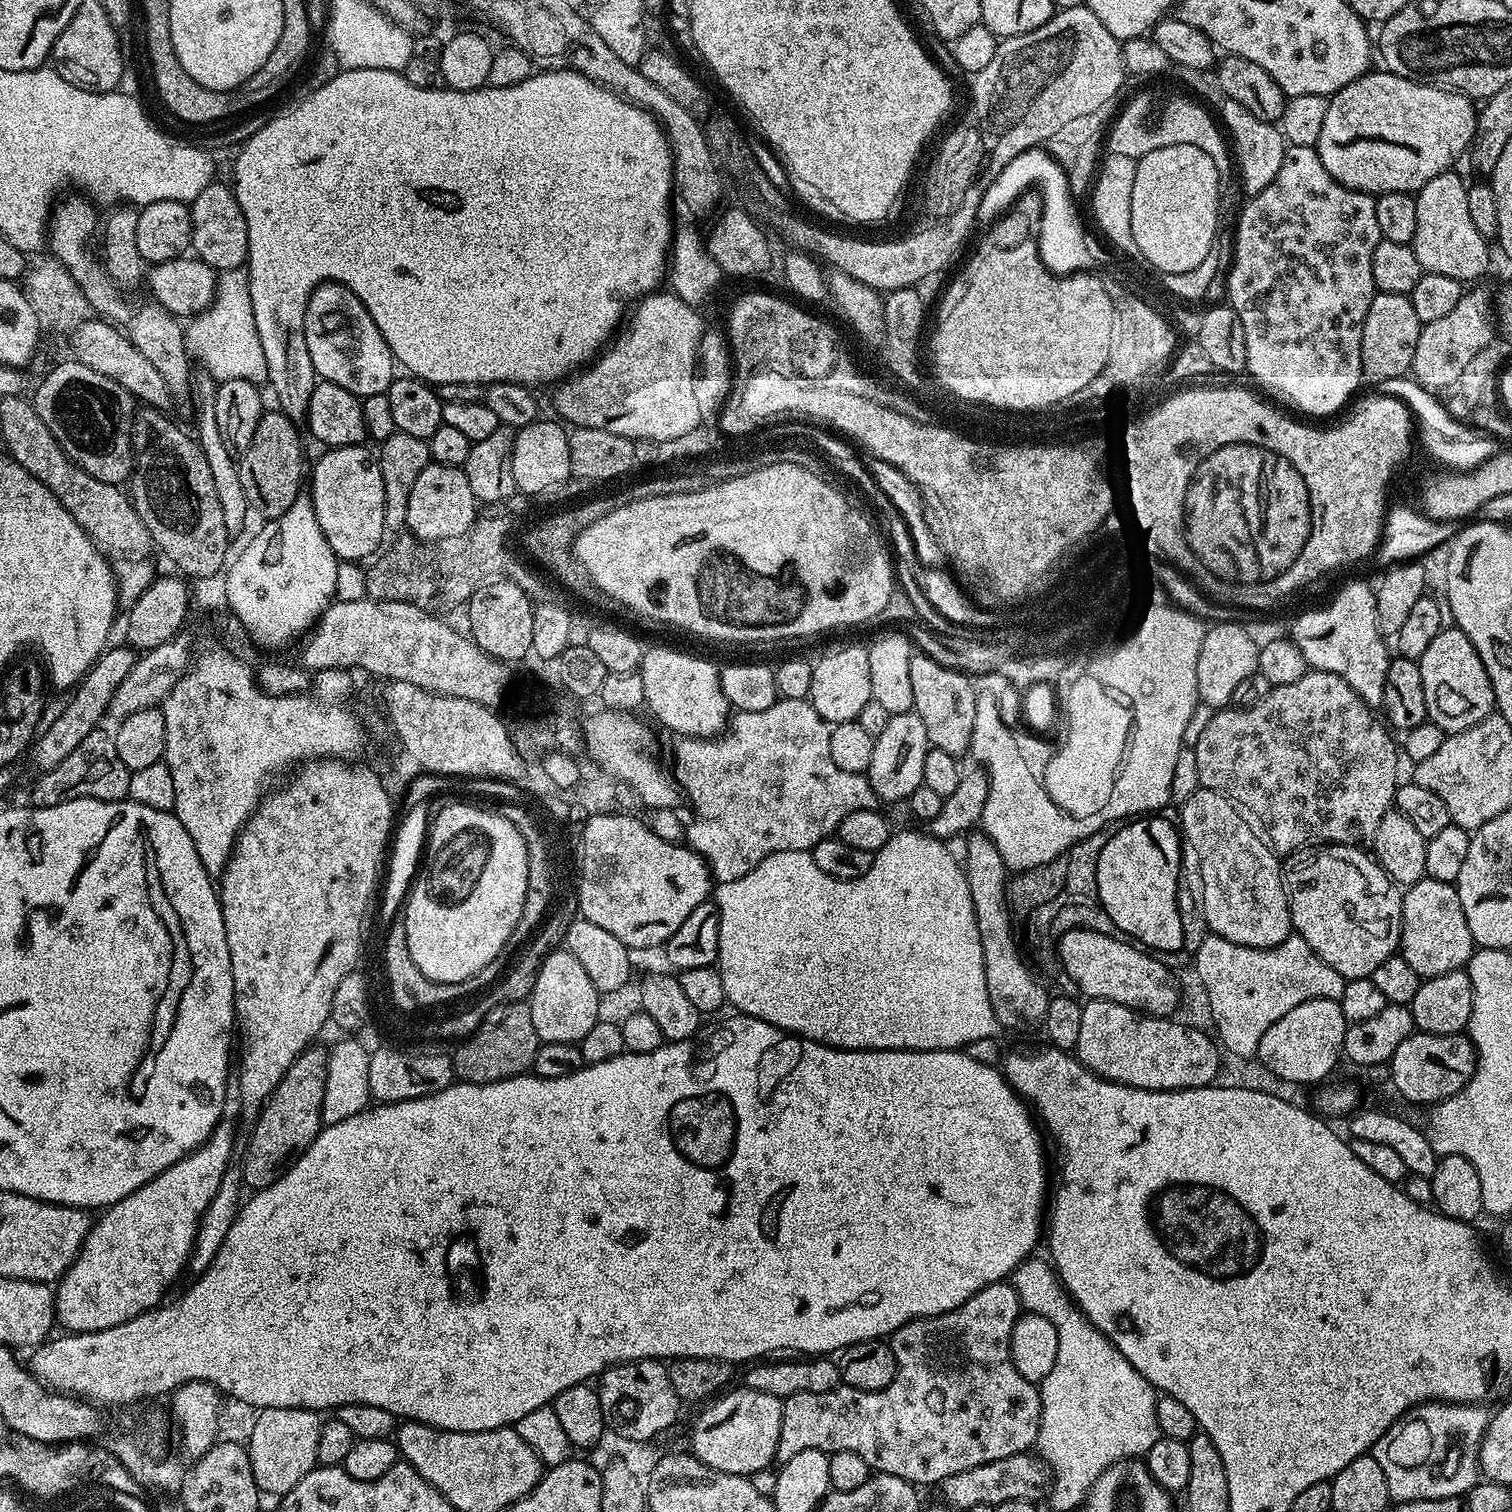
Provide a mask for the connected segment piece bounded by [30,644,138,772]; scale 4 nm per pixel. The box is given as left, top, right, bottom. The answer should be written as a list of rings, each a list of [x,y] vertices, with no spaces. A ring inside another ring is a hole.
[[[122,644],[116,648],[115,646],[109,647],[103,656],[92,665],[91,670],[84,675],[83,680],[69,695],[73,696],[67,697],[62,714],[58,714],[58,722],[54,722],[54,726],[50,726],[50,730],[39,733],[32,742],[30,757],[32,756],[32,760],[37,764],[40,772],[48,772],[54,766],[58,766],[58,762],[62,762],[62,758],[67,758],[74,751],[74,746],[82,743],[82,738],[86,738],[86,734],[101,727],[100,719],[108,716],[108,707],[122,678],[126,678],[137,659],[135,651]]]

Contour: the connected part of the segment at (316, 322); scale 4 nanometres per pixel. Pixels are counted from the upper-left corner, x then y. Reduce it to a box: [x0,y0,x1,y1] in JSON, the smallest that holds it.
[304,282,394,398]

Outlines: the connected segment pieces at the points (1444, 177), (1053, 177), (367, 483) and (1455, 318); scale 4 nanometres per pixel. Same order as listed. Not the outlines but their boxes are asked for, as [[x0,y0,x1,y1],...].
[[1411,170,1489,282],[976,148,1094,275],[310,444,385,561],[1410,286,1494,390]]

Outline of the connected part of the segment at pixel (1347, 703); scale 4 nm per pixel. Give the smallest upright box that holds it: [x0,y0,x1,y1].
[1194,670,1398,854]

